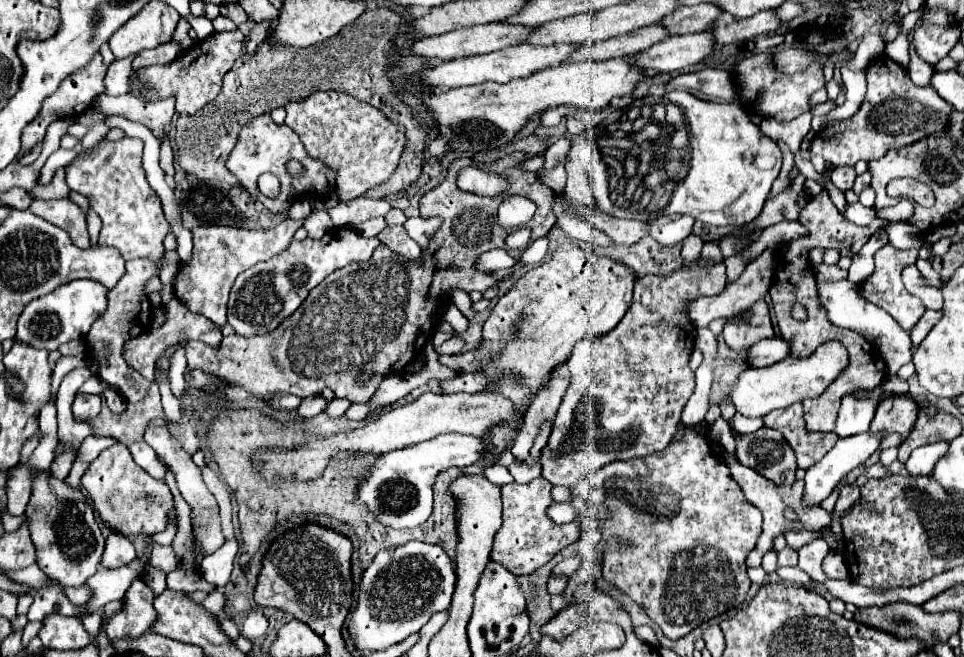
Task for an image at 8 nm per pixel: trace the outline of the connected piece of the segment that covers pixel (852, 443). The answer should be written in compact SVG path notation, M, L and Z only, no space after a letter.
M860 433L854 437L838 439L838 443L820 459L820 463L812 465L812 469L806 471L804 505L820 505L850 469L862 465L876 451L880 439L882 437L874 433Z

